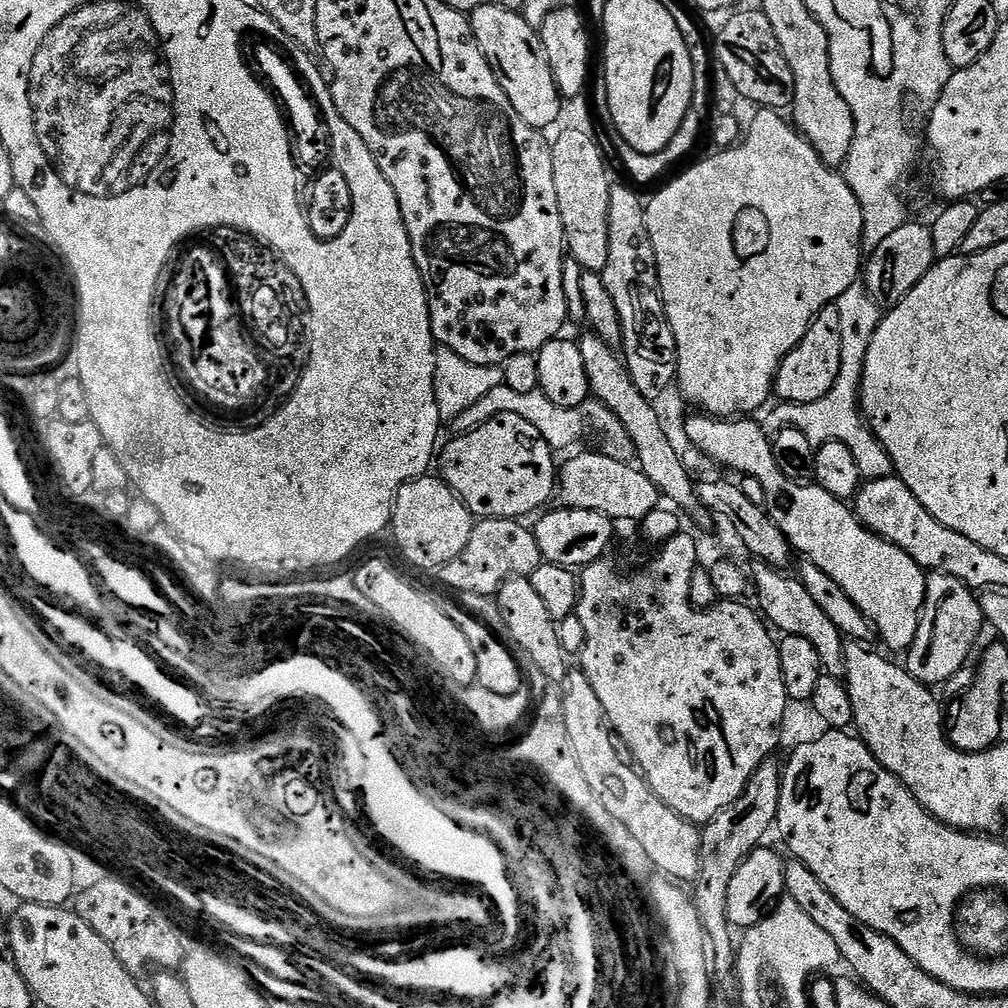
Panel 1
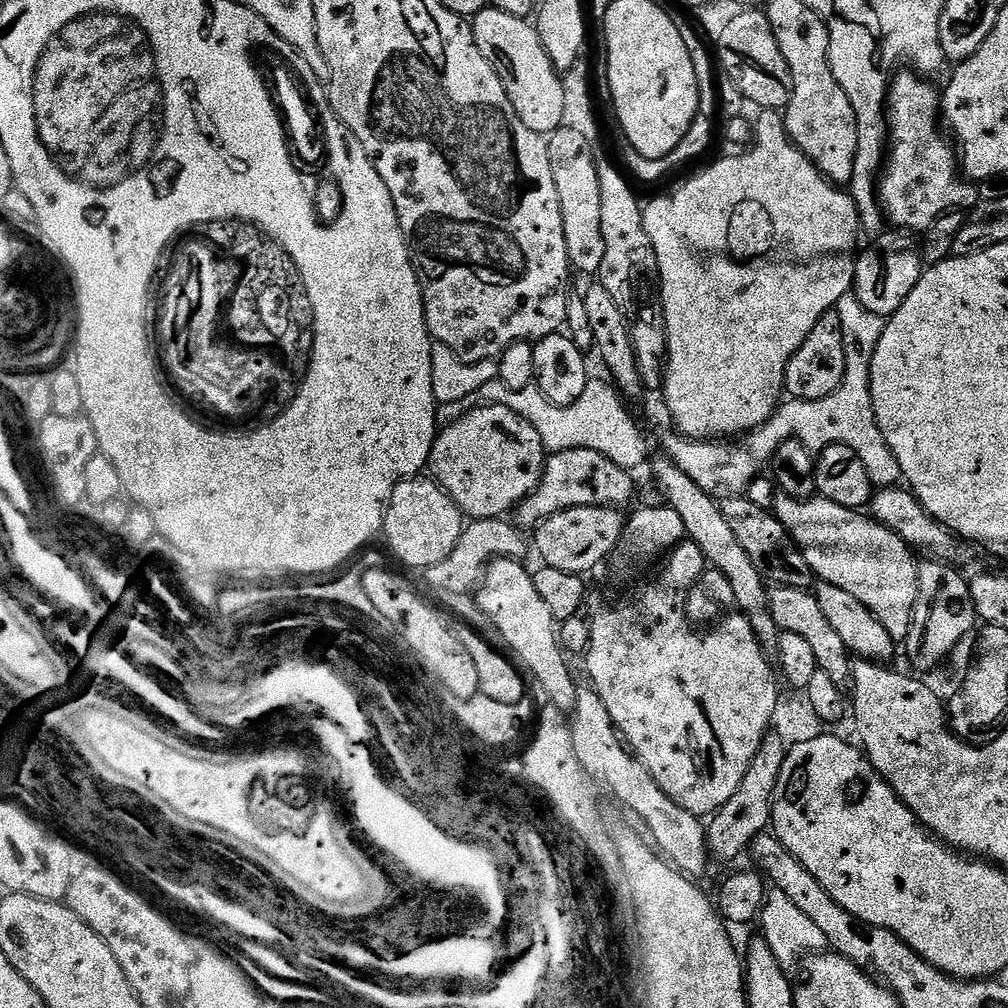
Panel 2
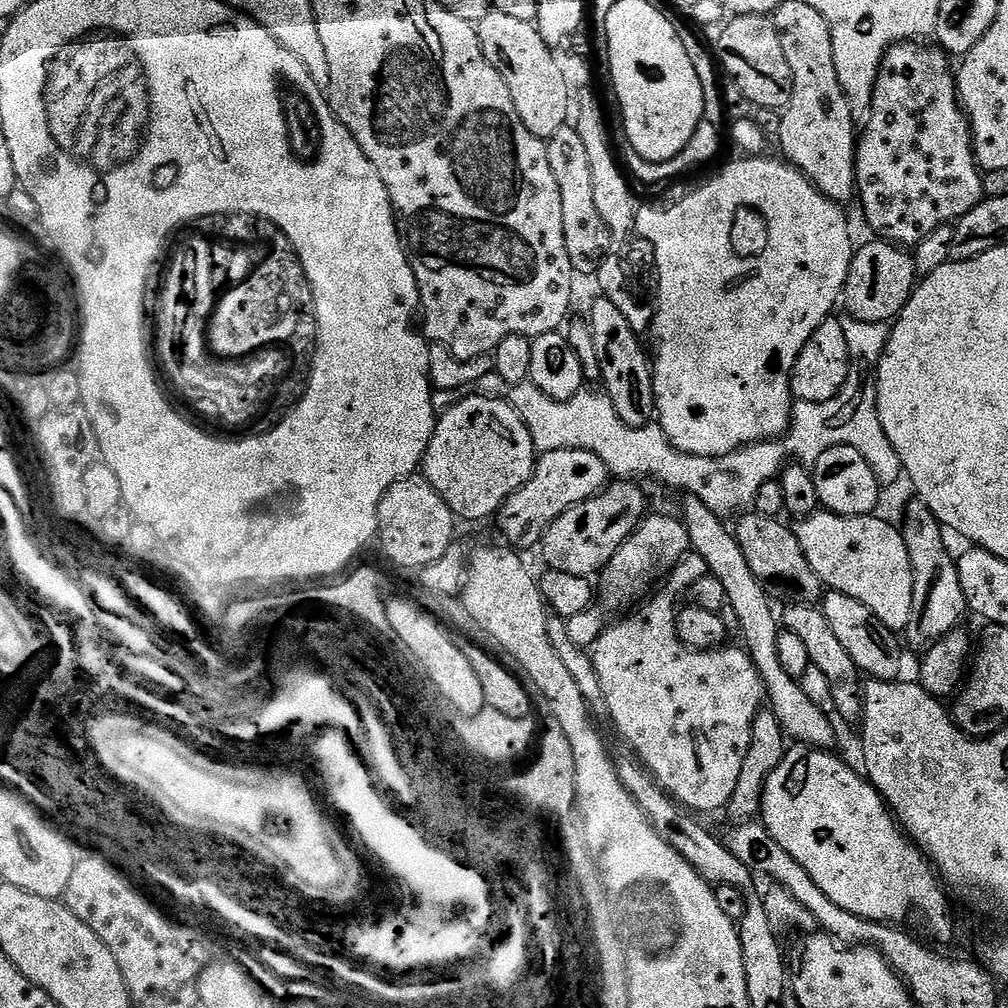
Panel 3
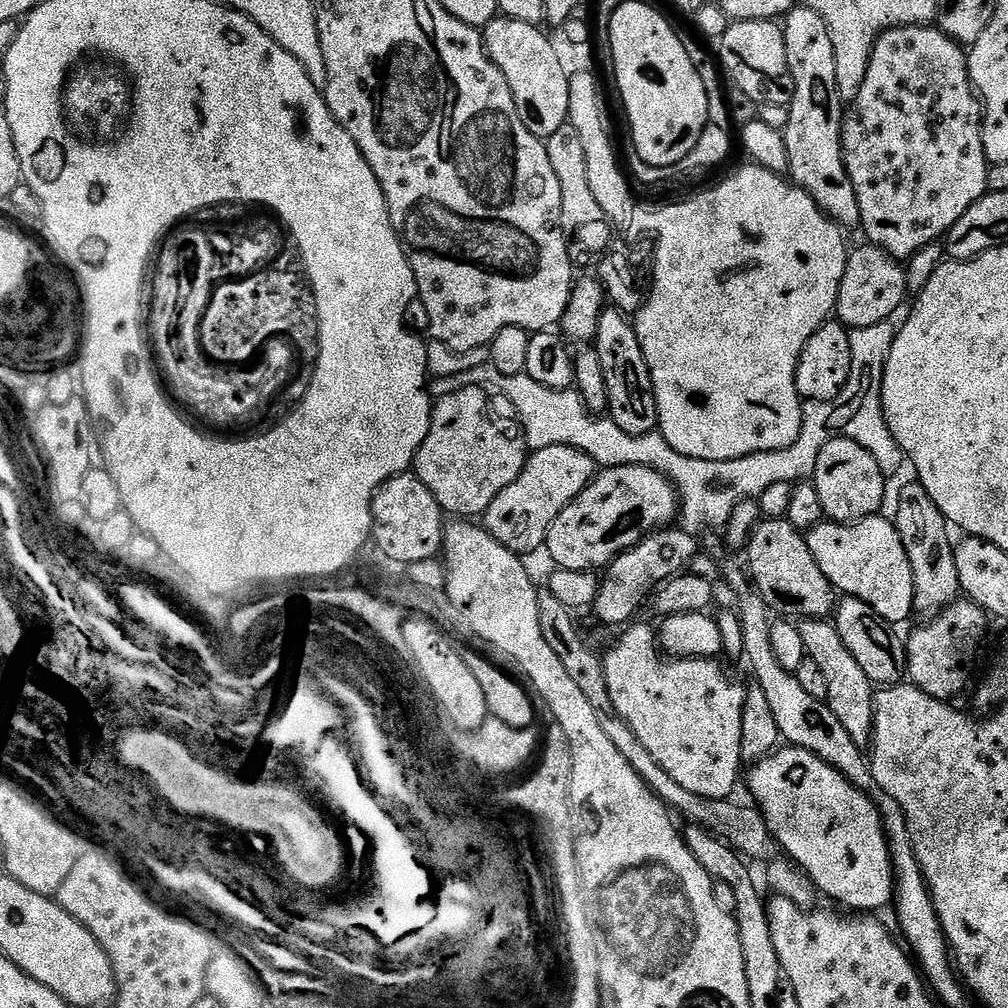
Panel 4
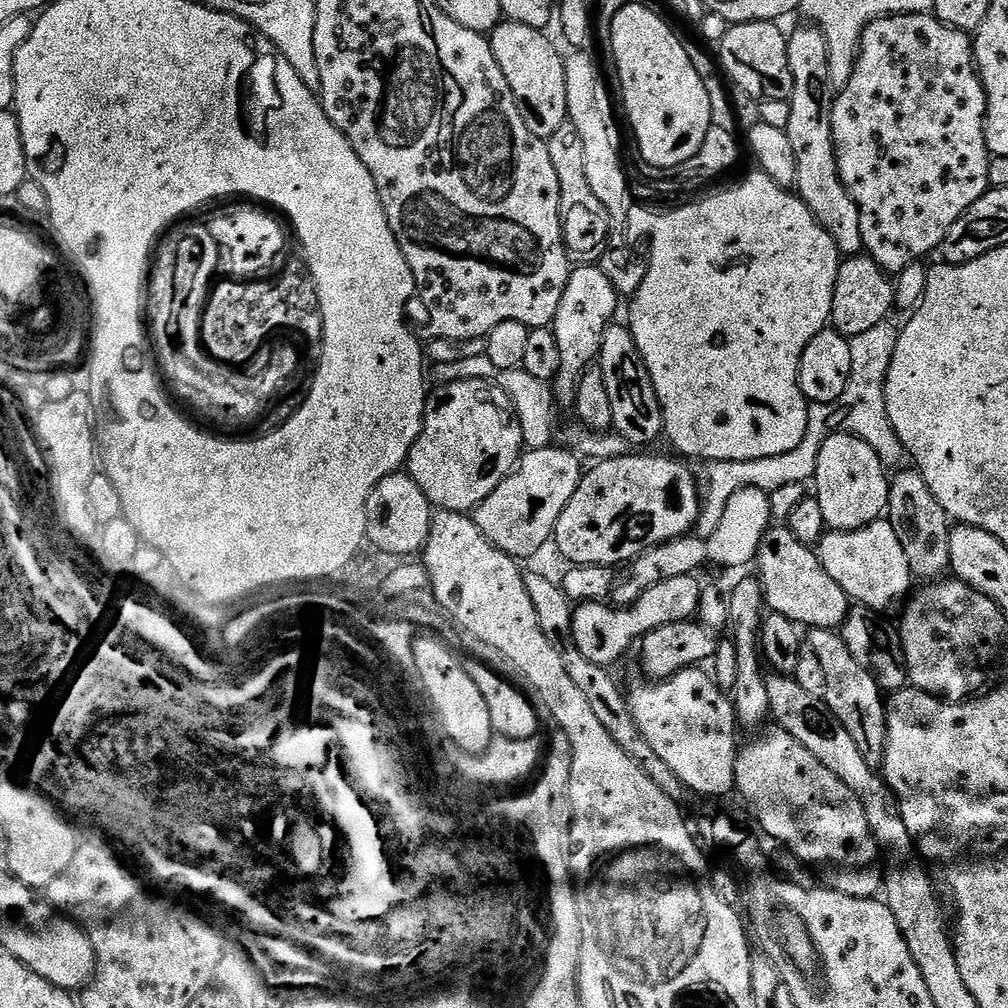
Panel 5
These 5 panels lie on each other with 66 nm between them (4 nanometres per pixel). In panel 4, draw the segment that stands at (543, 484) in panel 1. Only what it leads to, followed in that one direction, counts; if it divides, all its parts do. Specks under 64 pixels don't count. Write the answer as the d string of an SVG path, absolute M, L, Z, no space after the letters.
M467 388L433 403L430 430L416 455L414 474L449 517L480 518L490 502L520 477L529 455L512 403L484 388Z

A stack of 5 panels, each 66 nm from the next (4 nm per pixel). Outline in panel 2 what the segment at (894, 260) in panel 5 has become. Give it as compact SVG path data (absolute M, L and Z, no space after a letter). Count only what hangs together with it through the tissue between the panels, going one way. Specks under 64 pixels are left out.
M916 70L897 71L888 85L886 123L886 159L878 180L878 195L887 223L896 227L893 229L903 230L908 234L923 234L930 226L934 226L934 222L938 222L938 218L942 218L948 212L971 210L976 207L977 185L962 175L957 149L942 131L942 92L939 87L935 88L930 81L923 80Z

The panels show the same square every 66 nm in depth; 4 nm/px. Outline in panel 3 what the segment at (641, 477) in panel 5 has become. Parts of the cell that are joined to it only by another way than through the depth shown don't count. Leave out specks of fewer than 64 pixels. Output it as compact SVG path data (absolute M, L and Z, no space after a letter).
M628 478L617 479L597 496L591 496L589 500L583 500L581 504L563 512L548 527L542 541L547 567L554 572L592 578L608 565L610 558L614 558L614 550L618 550L618 546L622 546L622 542L634 534L649 511L648 500L636 484L639 483Z

